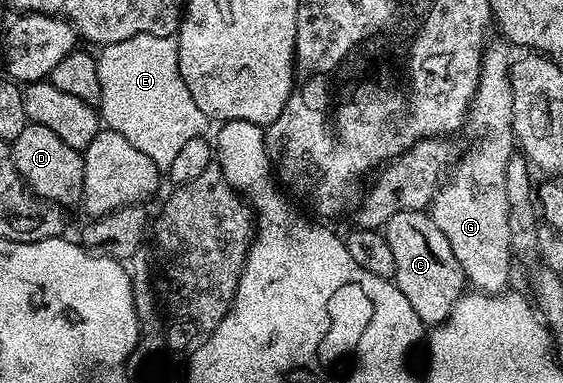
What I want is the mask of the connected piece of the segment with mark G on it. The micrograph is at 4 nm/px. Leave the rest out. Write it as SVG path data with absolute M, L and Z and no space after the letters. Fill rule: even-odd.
M496 38L496 41L494 40L484 49L484 57L480 63L478 90L474 90L474 98L470 102L466 117L466 129L468 128L469 134L476 141L465 150L464 157L462 157L462 152L459 159L455 161L450 175L436 191L436 197L433 198L430 205L430 215L434 226L438 226L438 230L442 230L442 234L446 234L446 242L450 242L450 250L454 250L454 258L458 258L467 283L473 289L481 292L500 294L509 287L508 275L512 272L514 260L506 196L506 168L507 163L514 155L512 83L510 82L514 52L503 39Z

